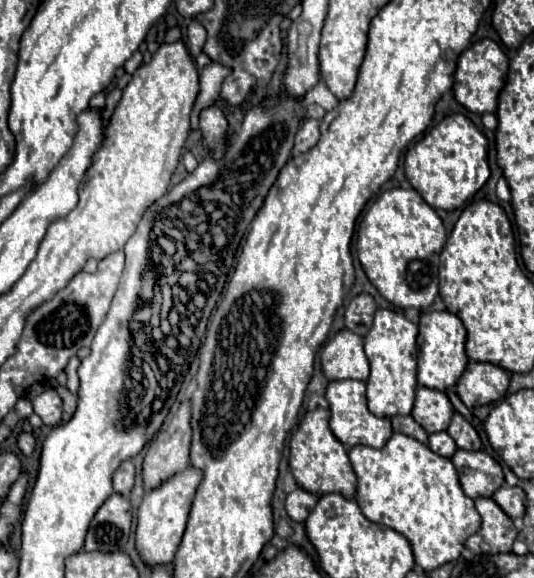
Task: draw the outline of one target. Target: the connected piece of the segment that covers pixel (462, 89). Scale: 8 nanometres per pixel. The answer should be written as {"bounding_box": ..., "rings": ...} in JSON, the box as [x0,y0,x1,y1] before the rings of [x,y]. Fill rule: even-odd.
{"bounding_box":[454,38,508,114],"rings":[[[486,38],[476,42],[474,46],[470,46],[466,52],[462,52],[462,56],[458,58],[458,68],[454,72],[454,98],[470,112],[474,114],[484,114],[484,112],[496,112],[496,104],[498,104],[498,92],[504,86],[506,80],[506,72],[508,72],[508,58],[502,52],[502,48]]]}

